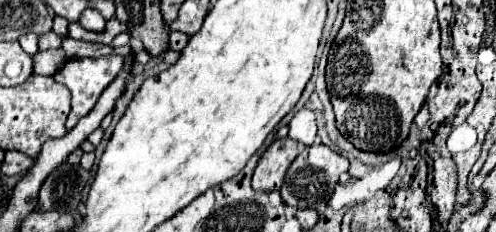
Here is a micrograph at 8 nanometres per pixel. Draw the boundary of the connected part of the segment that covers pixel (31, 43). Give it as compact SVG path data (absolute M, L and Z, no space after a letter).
M28 32L24 36L20 36L20 46L28 52L28 54L36 54L38 52L38 36L34 32Z

